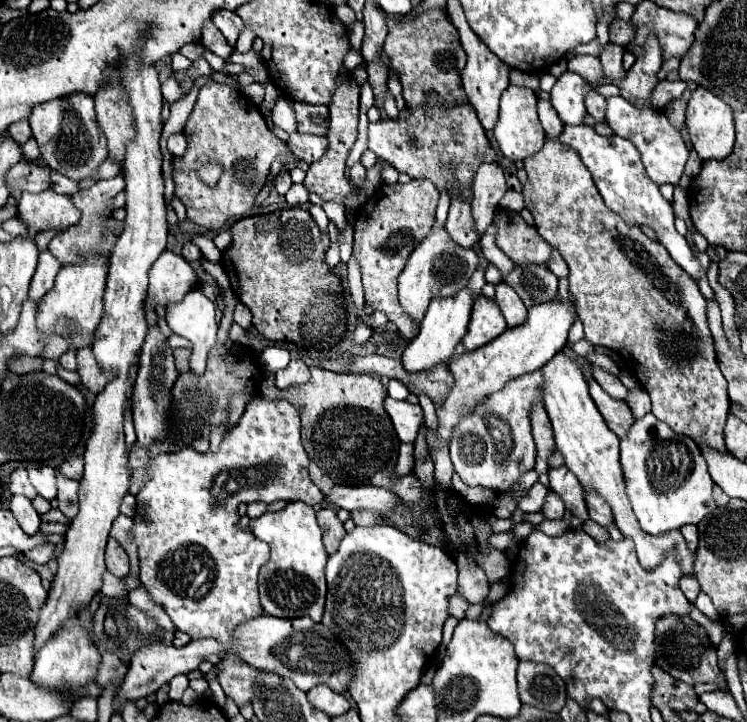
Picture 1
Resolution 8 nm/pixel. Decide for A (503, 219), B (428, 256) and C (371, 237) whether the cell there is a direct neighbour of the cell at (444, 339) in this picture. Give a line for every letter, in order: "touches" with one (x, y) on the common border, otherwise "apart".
A: apart
B: touches (438, 296)
C: touches (416, 334)

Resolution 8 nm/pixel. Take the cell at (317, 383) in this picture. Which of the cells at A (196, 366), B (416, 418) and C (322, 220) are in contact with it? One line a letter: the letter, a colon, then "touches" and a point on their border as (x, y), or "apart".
A: apart
B: touches (391, 420)
C: apart

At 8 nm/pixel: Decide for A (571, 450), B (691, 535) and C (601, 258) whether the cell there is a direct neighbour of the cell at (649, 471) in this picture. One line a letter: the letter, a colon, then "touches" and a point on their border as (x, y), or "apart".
A: touches (630, 500)
B: touches (688, 524)
C: touches (674, 430)

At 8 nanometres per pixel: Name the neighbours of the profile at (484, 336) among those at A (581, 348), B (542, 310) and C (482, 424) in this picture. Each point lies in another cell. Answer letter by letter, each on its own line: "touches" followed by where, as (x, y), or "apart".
A: apart
B: touches (489, 342)
C: apart

